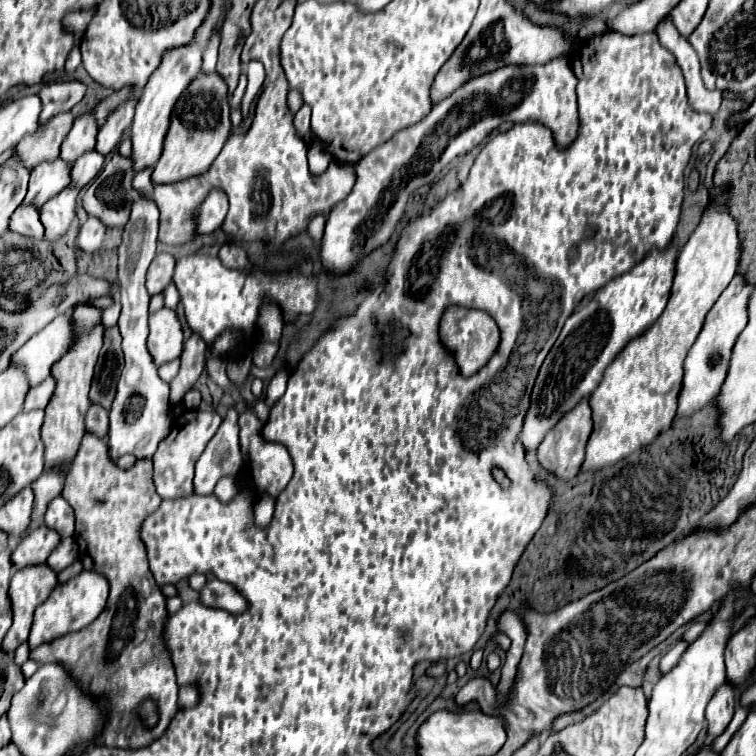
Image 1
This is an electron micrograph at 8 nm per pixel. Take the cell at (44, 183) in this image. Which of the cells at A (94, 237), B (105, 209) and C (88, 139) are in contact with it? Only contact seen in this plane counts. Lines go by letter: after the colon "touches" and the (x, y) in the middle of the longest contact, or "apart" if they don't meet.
A: apart
B: apart
C: touches (66, 159)

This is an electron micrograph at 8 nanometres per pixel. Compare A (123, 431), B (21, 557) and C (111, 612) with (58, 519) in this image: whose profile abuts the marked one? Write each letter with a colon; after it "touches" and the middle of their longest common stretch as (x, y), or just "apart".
A: apart
B: touches (53, 530)
C: touches (68, 505)

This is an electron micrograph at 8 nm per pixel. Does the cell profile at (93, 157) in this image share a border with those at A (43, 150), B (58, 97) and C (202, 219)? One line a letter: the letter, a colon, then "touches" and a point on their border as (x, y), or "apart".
A: apart
B: apart
C: apart

